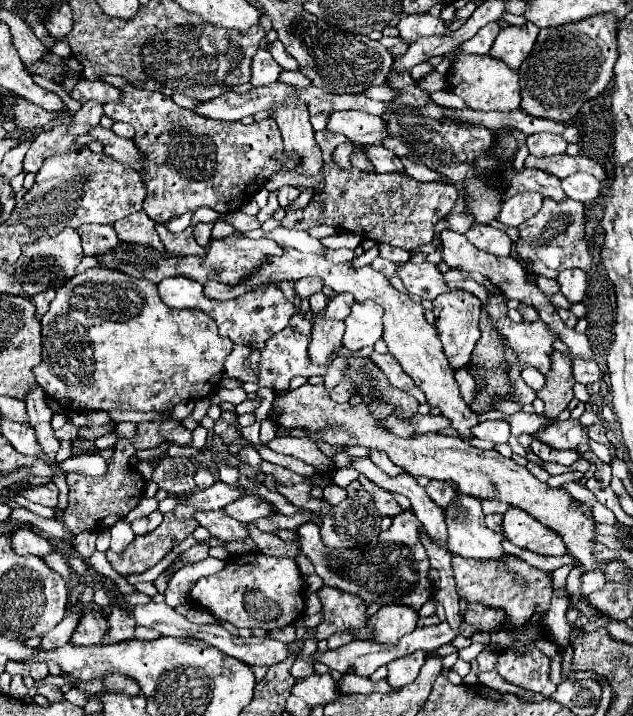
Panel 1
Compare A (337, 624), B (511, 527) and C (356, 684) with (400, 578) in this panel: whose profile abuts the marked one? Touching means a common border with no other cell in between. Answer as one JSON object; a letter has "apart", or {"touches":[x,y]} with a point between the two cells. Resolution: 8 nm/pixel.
{"A":{"touches":[347,592]},"B":"apart","C":"apart"}

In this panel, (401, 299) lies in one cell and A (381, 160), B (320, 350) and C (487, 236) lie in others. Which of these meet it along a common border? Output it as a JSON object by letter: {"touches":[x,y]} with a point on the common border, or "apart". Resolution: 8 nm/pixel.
{"A":"apart","B":"apart","C":"apart"}

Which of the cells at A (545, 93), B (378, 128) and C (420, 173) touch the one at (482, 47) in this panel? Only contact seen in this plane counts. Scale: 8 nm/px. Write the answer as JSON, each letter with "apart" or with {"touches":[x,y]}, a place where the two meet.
{"A":"apart","B":"apart","C":"apart"}

